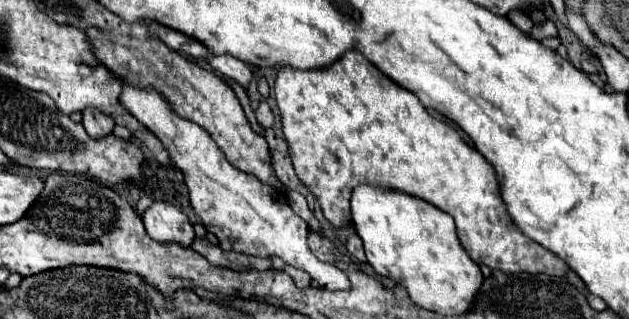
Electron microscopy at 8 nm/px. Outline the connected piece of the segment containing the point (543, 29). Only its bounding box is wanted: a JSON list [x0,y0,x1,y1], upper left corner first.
[528,20,558,40]

